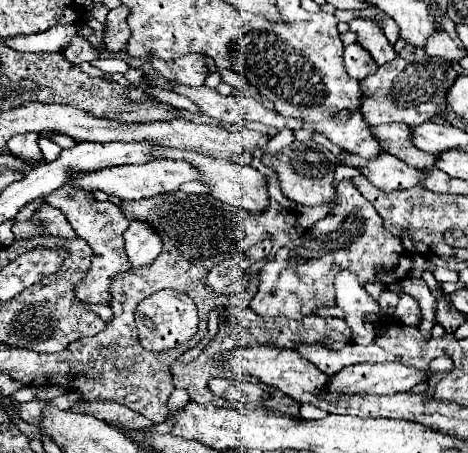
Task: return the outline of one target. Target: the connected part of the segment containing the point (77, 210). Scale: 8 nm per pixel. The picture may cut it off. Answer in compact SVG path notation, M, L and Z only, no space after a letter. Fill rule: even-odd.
M62 186L60 190L52 192L48 198L46 198L46 204L58 208L66 218L68 222L72 224L74 232L80 234L88 246L92 248L94 252L94 258L92 258L92 264L86 272L86 276L76 284L76 298L80 298L82 302L94 302L94 304L108 304L110 300L110 294L108 294L108 282L118 274L118 272L124 272L130 268L128 264L128 256L124 252L124 230L128 228L128 220L122 216L120 208L112 202L98 202L94 200L94 196L86 190L80 190L78 186Z

